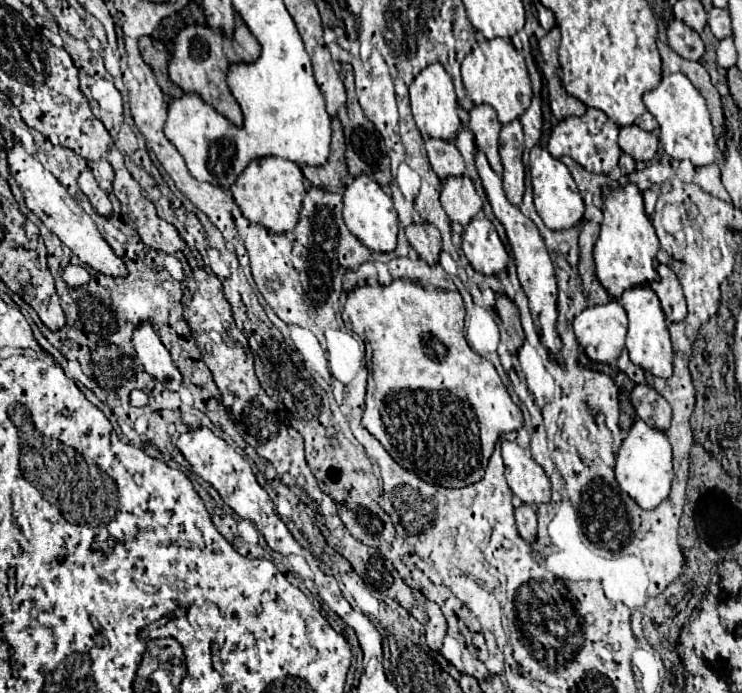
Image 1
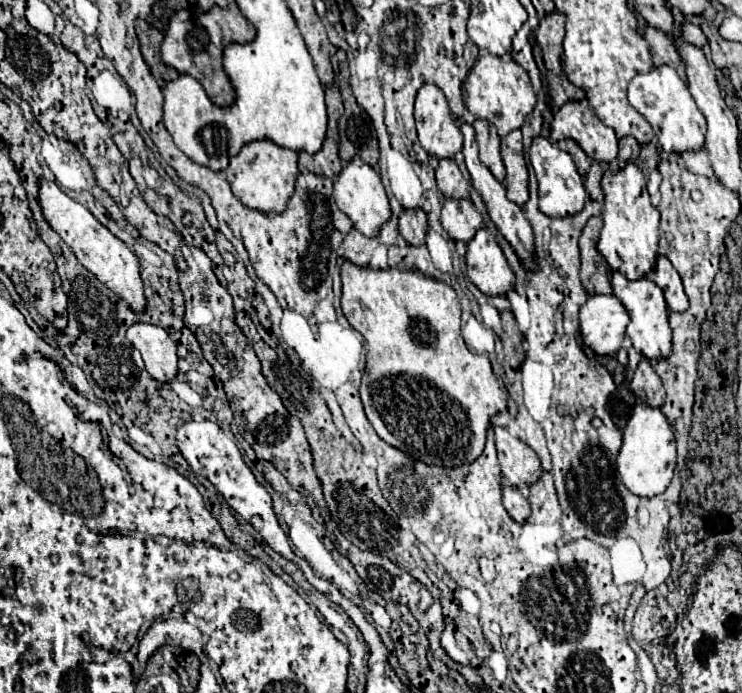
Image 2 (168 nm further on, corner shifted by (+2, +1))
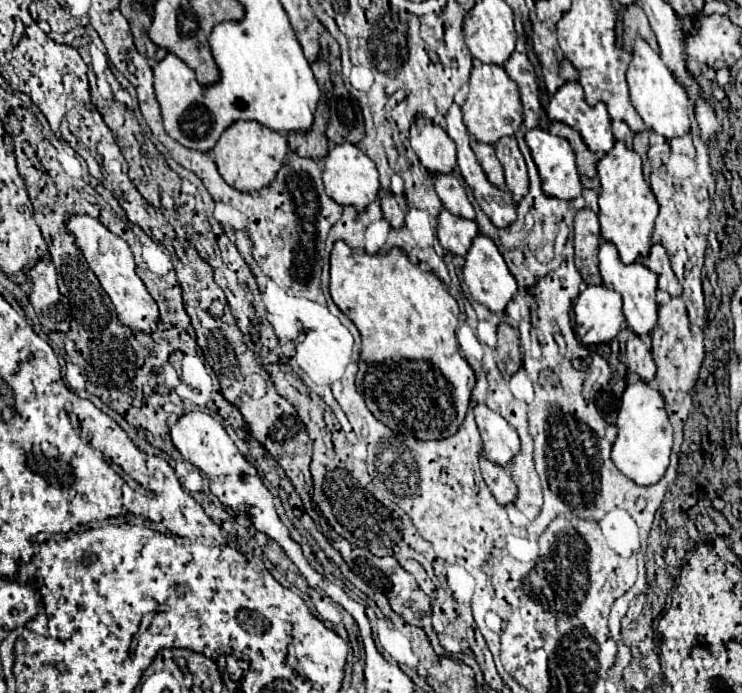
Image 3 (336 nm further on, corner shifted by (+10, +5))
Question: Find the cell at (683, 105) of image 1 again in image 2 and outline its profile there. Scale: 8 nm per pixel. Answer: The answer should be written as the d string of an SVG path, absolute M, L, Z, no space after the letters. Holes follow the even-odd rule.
M668 64L652 68L648 74L636 74L628 84L628 102L648 120L658 142L666 152L686 152L698 150L704 144L706 120L696 108L694 98L688 92L686 82Z

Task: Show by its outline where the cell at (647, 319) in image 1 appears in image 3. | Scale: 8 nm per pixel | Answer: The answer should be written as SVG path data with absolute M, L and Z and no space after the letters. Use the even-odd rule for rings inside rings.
M602 242L600 246L600 274L604 280L604 286L610 290L616 290L622 300L624 300L624 318L630 326L630 330L640 336L646 338L652 334L652 330L658 324L658 304L656 304L656 274L650 272L646 266L642 266L640 262L634 264L622 264L620 256L616 252L616 248L610 242Z

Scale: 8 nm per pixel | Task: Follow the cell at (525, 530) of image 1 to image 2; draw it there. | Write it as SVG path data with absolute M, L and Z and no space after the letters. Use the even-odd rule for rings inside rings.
M502 486L502 502L506 512L516 520L516 522L526 522L530 516L530 502L522 496L522 492L516 486Z

